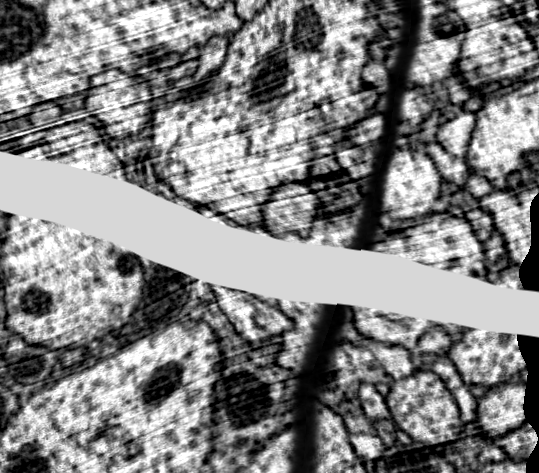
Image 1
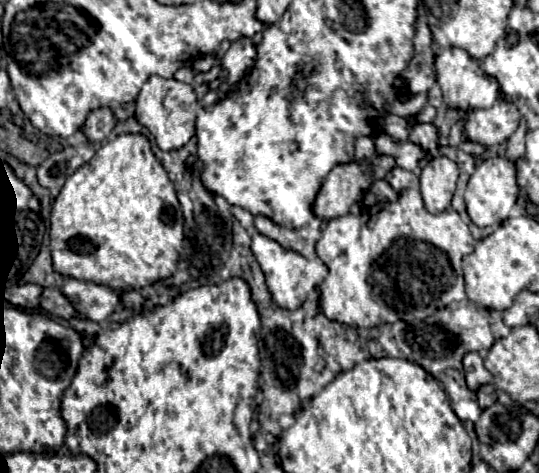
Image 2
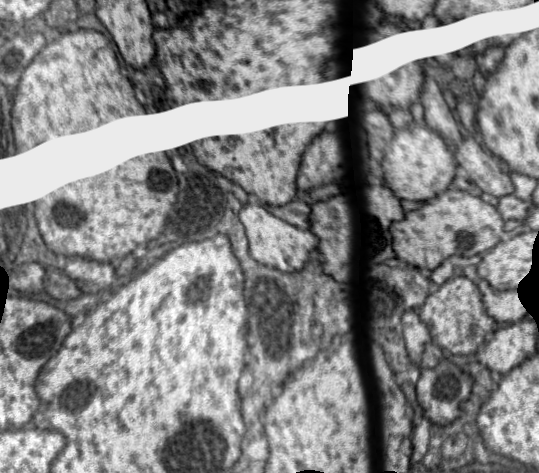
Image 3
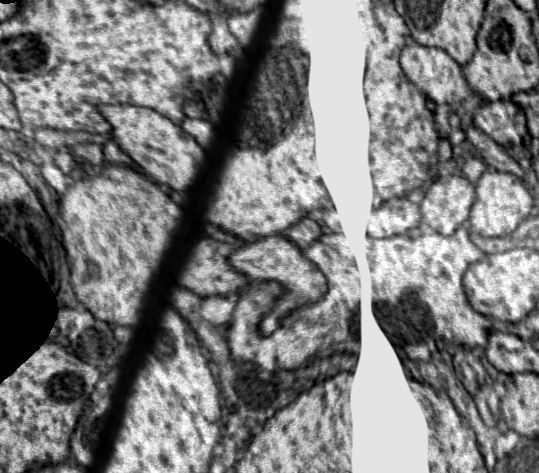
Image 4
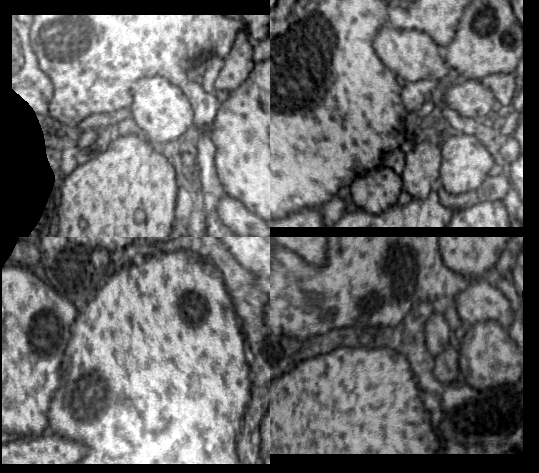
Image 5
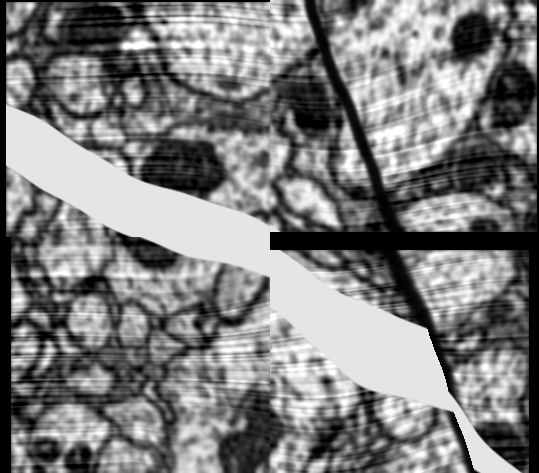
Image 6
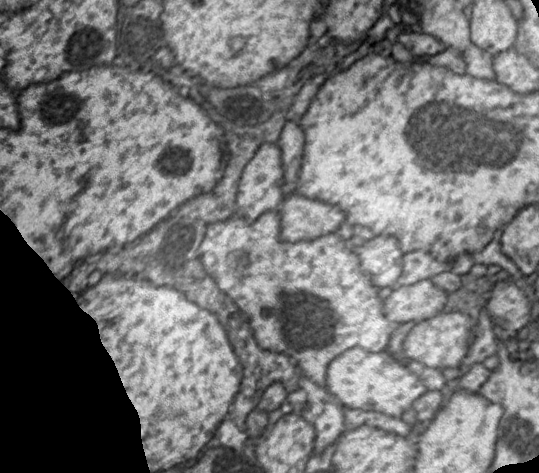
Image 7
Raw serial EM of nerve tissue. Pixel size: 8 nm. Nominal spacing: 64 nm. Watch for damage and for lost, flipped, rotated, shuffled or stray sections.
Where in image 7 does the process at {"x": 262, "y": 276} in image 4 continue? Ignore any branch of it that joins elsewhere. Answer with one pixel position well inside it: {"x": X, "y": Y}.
{"x": 301, "y": 220}

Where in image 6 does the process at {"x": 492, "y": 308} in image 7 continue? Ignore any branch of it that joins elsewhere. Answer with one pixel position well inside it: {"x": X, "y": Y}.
{"x": 93, "y": 380}

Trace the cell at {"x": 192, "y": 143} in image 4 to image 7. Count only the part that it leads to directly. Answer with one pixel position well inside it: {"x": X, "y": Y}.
{"x": 357, "y": 2}

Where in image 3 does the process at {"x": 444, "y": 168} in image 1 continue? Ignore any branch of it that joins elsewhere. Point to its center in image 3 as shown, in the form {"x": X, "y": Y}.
{"x": 483, "y": 167}

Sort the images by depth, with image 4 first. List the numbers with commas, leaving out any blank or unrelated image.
4, 5, 7, 6, 1, 2, 3

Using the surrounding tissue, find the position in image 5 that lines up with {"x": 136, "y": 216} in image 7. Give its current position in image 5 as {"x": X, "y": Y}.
{"x": 229, "y": 375}

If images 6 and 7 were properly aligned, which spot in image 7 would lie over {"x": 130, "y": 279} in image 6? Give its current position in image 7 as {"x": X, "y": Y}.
{"x": 362, "y": 323}

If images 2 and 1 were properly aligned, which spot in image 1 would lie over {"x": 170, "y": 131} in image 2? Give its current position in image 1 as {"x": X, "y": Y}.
{"x": 125, "y": 122}

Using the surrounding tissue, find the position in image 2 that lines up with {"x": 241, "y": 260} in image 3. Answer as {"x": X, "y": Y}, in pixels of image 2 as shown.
{"x": 253, "y": 309}

